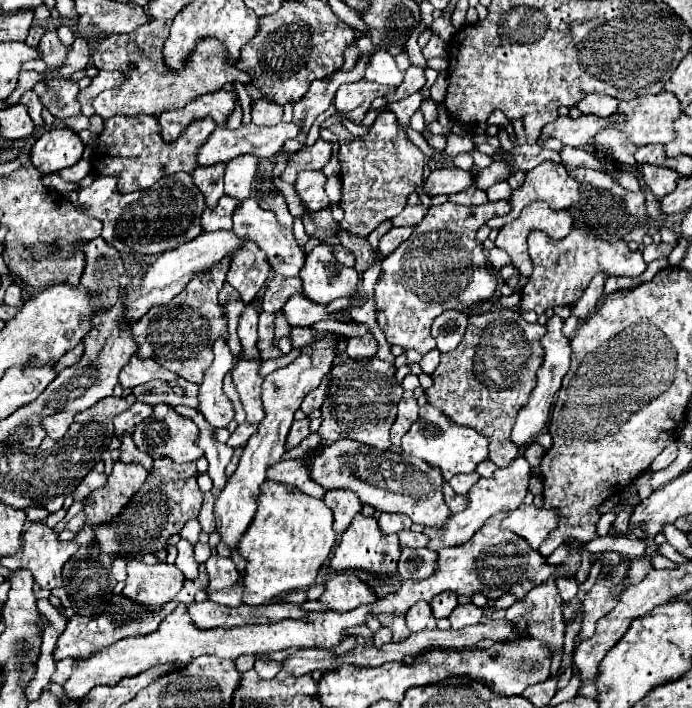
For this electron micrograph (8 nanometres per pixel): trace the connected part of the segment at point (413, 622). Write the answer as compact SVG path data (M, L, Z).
M417 602L415 606L409 608L407 612L407 628L411 632L421 632L427 628L435 628L437 620L431 612L431 606L427 602Z

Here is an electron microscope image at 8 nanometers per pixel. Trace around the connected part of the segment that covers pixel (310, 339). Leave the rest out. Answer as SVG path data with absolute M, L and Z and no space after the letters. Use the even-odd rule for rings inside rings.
M293 328L291 332L291 342L293 342L293 348L303 348L307 344L313 344L317 338L321 338L323 334L321 332L315 332L311 328Z

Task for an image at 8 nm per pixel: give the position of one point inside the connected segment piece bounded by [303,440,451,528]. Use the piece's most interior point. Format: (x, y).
(390, 482)

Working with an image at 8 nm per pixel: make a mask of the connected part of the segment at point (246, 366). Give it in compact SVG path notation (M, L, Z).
M239 360L233 368L233 382L247 412L247 422L259 424L265 418L265 412L261 408L263 378L259 376L259 362Z

